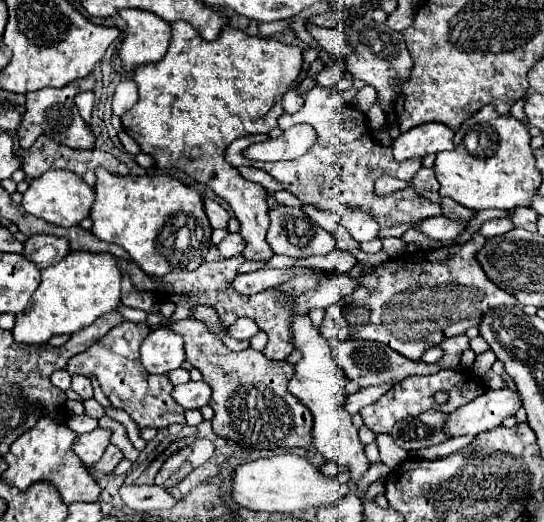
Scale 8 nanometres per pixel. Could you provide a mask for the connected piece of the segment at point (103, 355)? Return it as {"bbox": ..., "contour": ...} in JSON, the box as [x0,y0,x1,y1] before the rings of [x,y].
{"bbox":[66,321,184,429],"contour":[[[124,321],[122,325],[108,331],[102,341],[96,341],[86,351],[74,355],[70,363],[66,365],[66,371],[70,375],[84,375],[84,377],[96,377],[100,383],[102,393],[110,399],[110,403],[116,409],[126,411],[138,429],[144,427],[152,429],[166,429],[174,423],[184,423],[184,409],[172,399],[172,383],[166,375],[150,375],[140,365],[140,345],[150,333],[150,327],[146,323],[130,323]]]}

